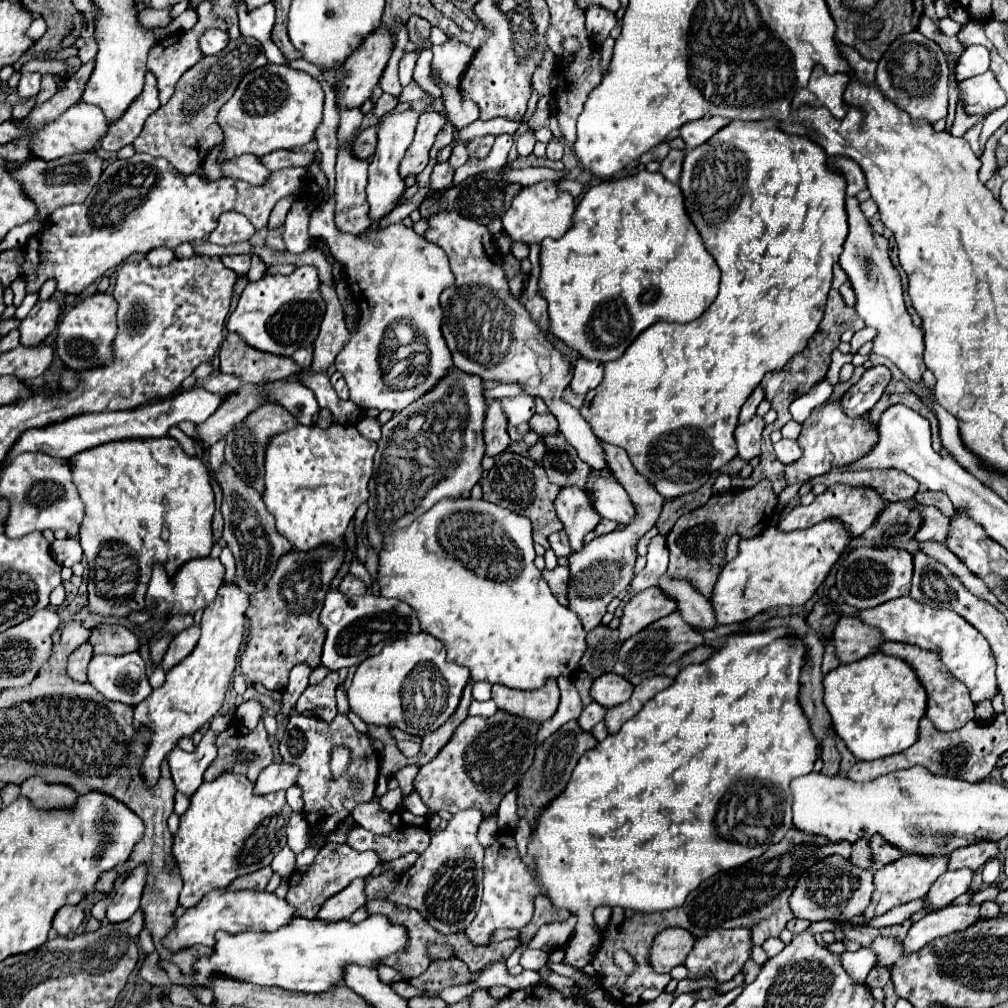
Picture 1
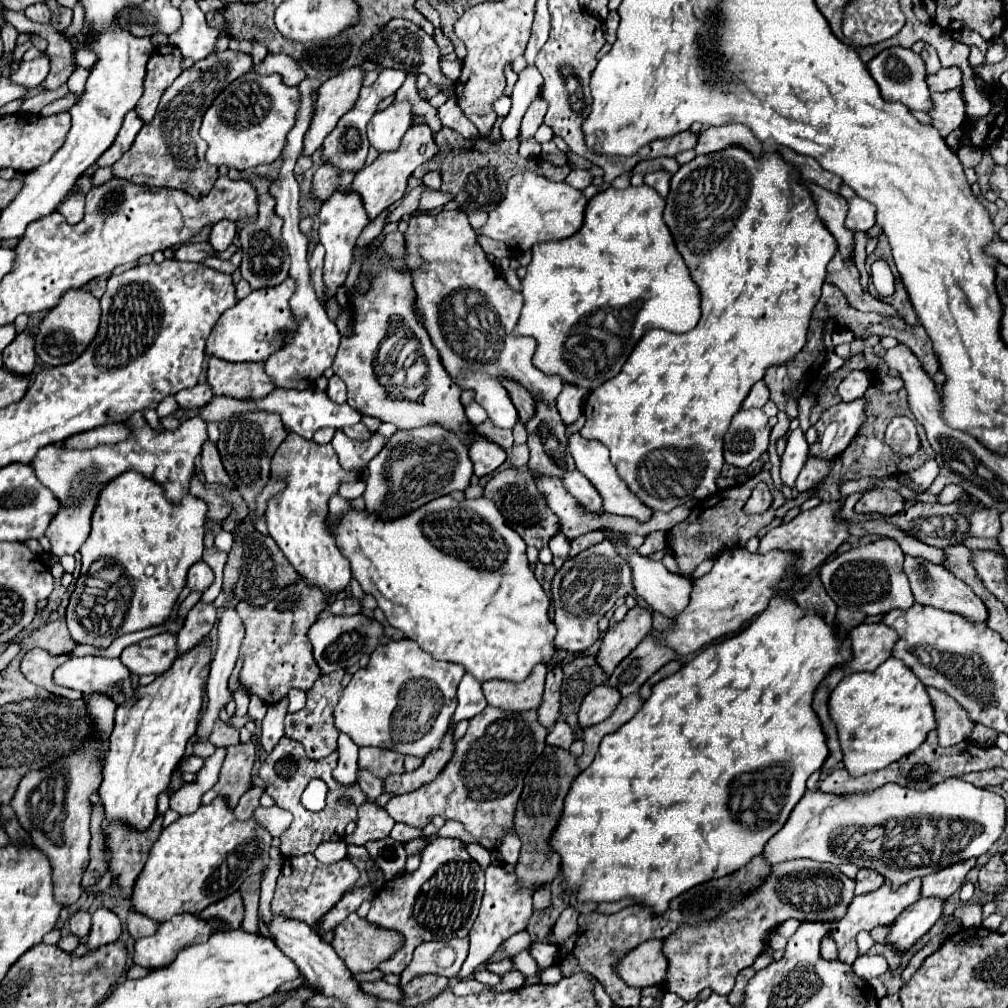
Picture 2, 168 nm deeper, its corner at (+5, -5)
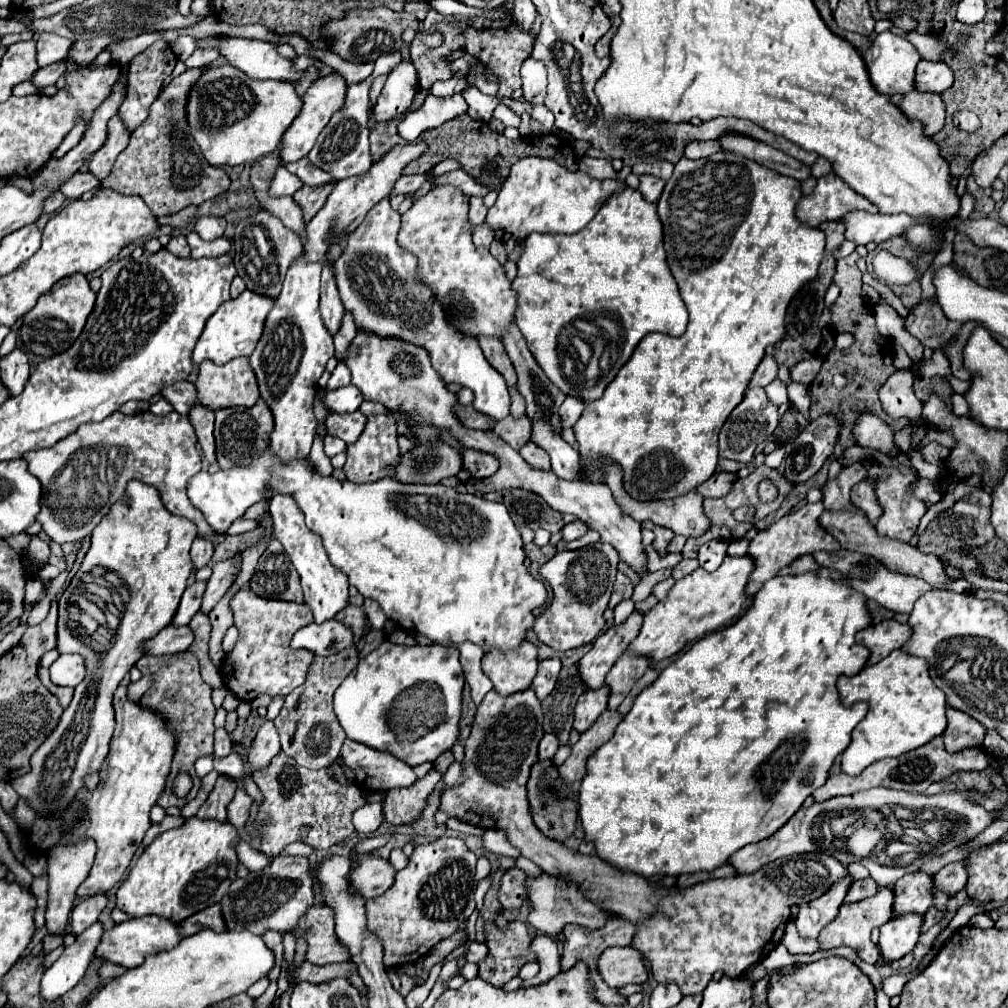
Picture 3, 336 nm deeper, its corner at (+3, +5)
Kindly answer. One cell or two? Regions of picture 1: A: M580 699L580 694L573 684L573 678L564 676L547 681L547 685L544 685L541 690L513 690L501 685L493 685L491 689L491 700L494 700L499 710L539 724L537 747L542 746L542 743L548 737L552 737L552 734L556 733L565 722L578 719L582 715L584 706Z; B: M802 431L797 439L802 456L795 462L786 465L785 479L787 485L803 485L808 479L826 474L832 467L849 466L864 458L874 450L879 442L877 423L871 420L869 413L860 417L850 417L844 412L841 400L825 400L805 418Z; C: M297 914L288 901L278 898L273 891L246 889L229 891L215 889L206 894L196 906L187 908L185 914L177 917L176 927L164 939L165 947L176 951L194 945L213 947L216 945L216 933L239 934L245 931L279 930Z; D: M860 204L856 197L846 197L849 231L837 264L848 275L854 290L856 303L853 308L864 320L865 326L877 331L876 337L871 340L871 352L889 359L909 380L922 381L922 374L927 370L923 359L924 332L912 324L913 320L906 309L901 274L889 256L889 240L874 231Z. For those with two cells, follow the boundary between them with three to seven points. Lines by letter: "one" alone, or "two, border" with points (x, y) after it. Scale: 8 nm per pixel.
A: two, border (557, 680), (560, 695), (557, 709), (551, 717), (539, 724)
B: one
C: one
D: one

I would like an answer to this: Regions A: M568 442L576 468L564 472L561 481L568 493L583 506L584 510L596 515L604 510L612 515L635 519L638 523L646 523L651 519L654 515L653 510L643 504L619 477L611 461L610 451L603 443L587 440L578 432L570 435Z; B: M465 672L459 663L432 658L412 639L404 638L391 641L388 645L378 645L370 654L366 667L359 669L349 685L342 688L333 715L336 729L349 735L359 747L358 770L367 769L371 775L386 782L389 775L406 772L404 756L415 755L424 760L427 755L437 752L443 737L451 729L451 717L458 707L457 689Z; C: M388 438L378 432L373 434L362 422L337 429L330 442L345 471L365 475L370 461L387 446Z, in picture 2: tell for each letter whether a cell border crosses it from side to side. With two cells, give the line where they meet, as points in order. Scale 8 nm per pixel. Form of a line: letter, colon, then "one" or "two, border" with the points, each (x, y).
A: two, border (575, 468), (598, 492), (603, 509)
B: two, border (359, 748), (361, 746), (377, 746), (380, 749), (394, 750), (403, 756)
C: two, border (339, 430), (349, 438), (356, 440), (366, 439), (371, 433)

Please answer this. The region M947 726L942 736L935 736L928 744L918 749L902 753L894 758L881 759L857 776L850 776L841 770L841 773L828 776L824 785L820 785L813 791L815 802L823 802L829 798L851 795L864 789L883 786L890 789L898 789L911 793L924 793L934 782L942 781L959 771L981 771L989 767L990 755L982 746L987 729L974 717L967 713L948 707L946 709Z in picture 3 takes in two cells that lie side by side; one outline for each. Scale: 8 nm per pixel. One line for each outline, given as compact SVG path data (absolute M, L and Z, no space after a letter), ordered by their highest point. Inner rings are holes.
M948 707L947 726L942 733L944 747L951 753L960 752L968 747L982 746L987 729L967 713Z
M935 736L928 744L918 749L902 753L894 758L881 759L866 769L863 769L857 776L850 776L841 770L841 773L828 776L824 785L820 785L813 791L812 796L815 802L823 802L829 798L851 795L864 789L883 786L890 789L898 789L911 793L924 793L934 782L942 781L959 771L981 771L989 767L989 753L984 746L968 747L960 752L951 753L944 747L942 736Z

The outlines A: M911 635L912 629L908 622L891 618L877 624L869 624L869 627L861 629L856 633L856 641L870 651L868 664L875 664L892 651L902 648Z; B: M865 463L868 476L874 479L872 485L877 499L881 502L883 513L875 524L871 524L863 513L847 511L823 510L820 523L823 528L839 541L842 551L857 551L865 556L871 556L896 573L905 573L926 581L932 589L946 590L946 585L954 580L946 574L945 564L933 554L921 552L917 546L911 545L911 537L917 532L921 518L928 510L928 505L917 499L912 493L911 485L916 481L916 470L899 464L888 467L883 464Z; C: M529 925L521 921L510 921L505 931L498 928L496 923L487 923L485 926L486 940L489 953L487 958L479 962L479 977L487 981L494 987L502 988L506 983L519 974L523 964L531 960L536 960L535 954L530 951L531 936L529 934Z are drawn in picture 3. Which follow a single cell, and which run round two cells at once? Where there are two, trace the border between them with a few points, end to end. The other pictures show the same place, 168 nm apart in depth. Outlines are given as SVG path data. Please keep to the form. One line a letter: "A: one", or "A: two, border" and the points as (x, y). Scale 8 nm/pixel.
A: one
B: two, border (874, 524), (875, 529), (881, 535), (908, 543)
C: one

